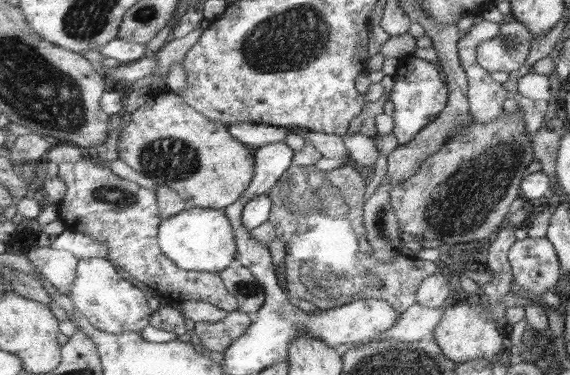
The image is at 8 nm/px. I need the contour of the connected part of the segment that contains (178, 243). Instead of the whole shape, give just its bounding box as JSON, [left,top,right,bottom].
[158,206,239,273]

